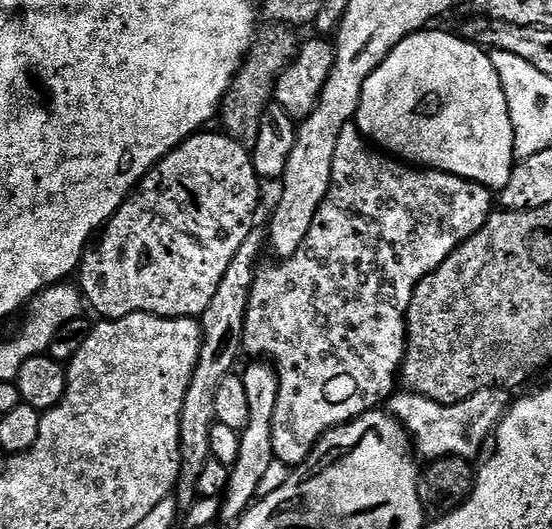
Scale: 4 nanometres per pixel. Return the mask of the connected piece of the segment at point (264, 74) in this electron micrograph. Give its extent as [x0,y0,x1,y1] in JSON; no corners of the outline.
[221,22,301,150]

